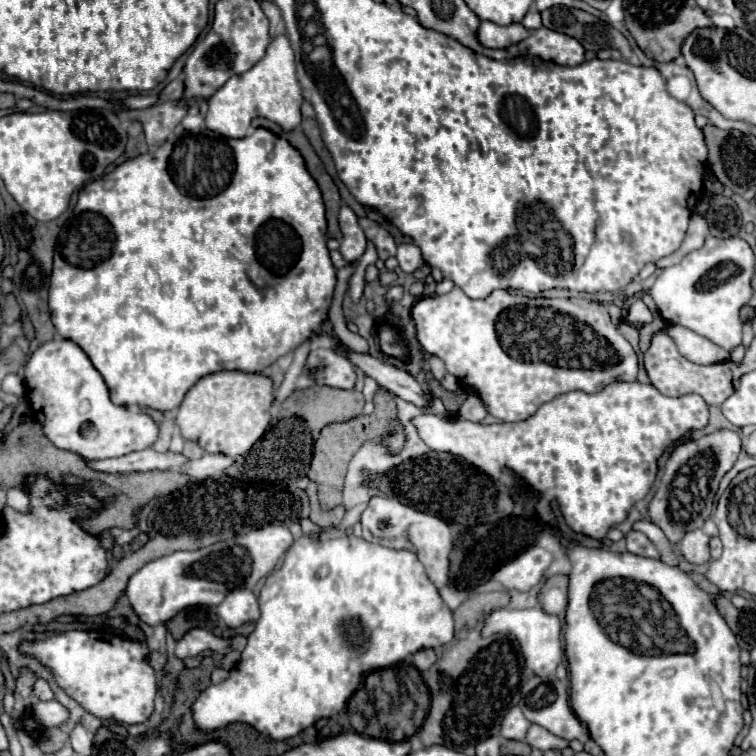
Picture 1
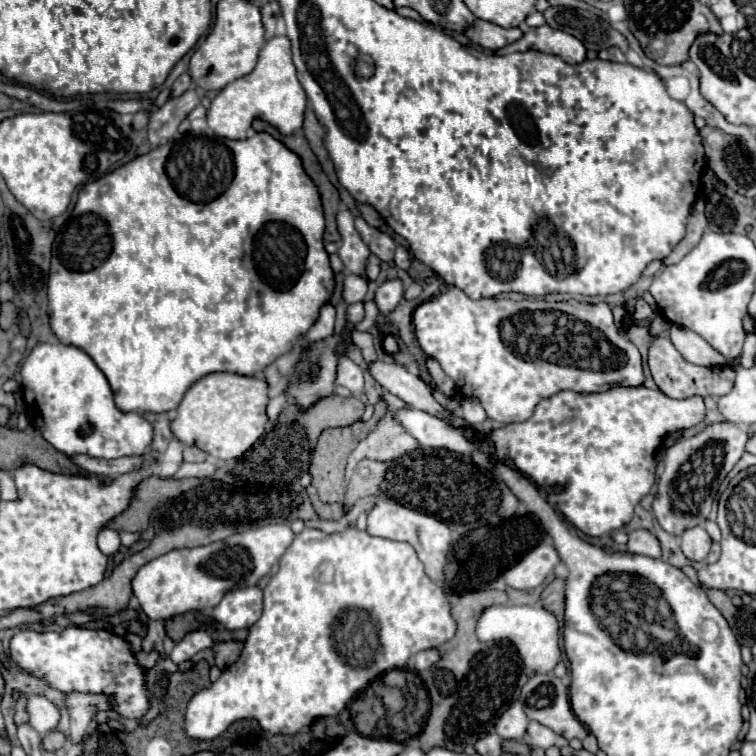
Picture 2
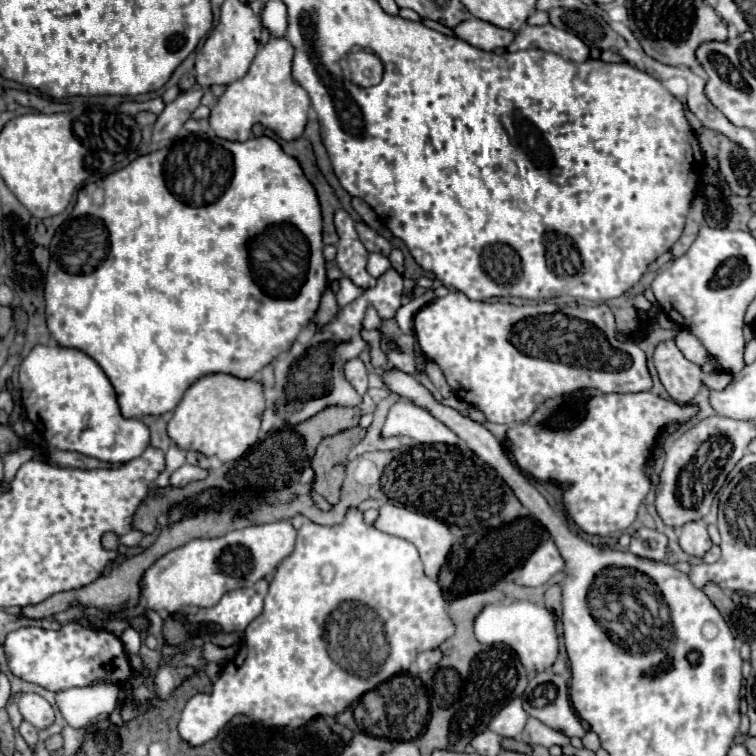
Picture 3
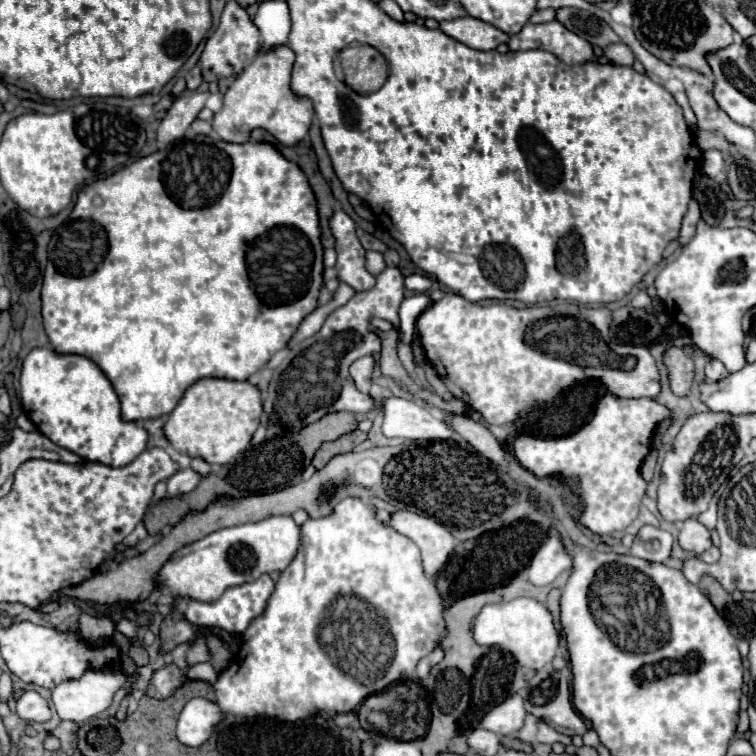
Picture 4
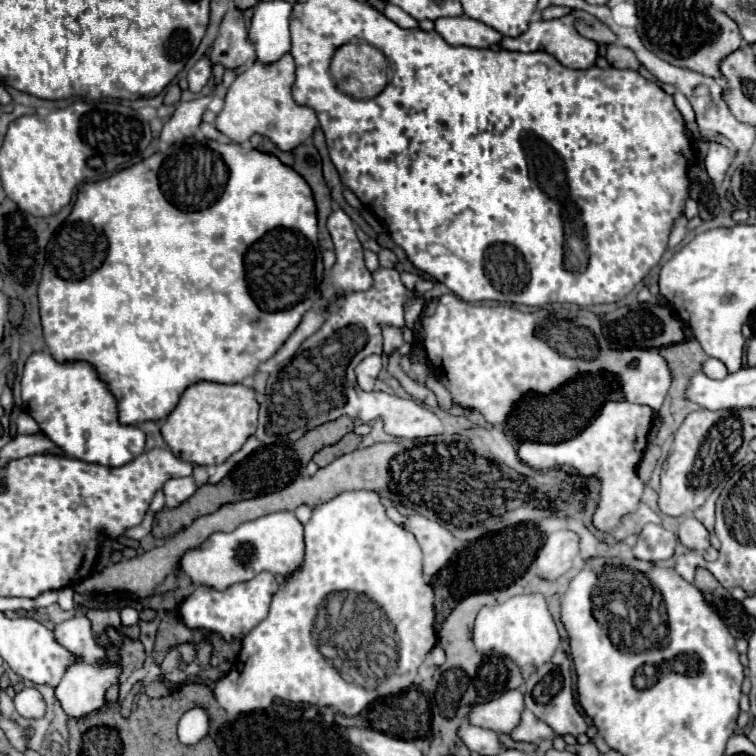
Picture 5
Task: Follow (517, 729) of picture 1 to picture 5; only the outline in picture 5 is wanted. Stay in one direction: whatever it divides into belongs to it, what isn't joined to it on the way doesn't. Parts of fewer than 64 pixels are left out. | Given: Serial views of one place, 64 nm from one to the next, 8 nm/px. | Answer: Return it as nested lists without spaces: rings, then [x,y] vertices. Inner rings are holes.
[[[518,690],[504,692],[504,696],[488,704],[478,704],[470,716],[470,724],[492,730],[496,734],[510,734],[520,724],[522,710],[524,710],[522,694]]]

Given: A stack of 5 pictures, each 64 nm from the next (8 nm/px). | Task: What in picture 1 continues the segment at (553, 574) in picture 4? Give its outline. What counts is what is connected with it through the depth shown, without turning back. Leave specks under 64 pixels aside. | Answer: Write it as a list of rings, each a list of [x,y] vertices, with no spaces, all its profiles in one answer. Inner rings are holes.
[[[534,546],[522,552],[518,558],[502,564],[492,574],[492,580],[496,580],[506,590],[530,590],[542,580],[544,570],[552,560],[554,556],[548,550]]]

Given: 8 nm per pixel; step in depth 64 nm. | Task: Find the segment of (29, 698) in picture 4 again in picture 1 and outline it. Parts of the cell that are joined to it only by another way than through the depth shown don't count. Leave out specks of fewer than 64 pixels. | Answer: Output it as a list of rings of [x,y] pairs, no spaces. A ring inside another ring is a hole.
[[[34,700],[32,712],[34,712],[34,716],[40,720],[40,726],[42,726],[44,730],[62,726],[62,724],[68,720],[68,716],[70,716],[68,708],[62,706],[60,702],[56,702],[56,700],[50,700],[50,702]]]

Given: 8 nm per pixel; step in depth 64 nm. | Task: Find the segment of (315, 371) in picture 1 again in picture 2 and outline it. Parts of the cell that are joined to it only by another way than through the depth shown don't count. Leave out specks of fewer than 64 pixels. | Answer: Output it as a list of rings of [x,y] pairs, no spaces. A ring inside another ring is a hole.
[[[340,356],[336,364],[336,388],[348,390],[350,394],[360,396],[362,386],[364,386],[364,378],[362,378],[360,366],[354,364],[350,358]]]

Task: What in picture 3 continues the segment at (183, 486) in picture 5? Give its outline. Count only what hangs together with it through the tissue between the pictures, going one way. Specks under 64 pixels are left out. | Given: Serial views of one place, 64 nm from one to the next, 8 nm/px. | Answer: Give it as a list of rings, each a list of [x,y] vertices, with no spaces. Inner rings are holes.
[[[184,464],[170,476],[170,484],[172,486],[186,486],[192,480],[204,480],[208,474],[210,474],[210,470],[204,470],[200,466],[192,466],[192,464]]]

